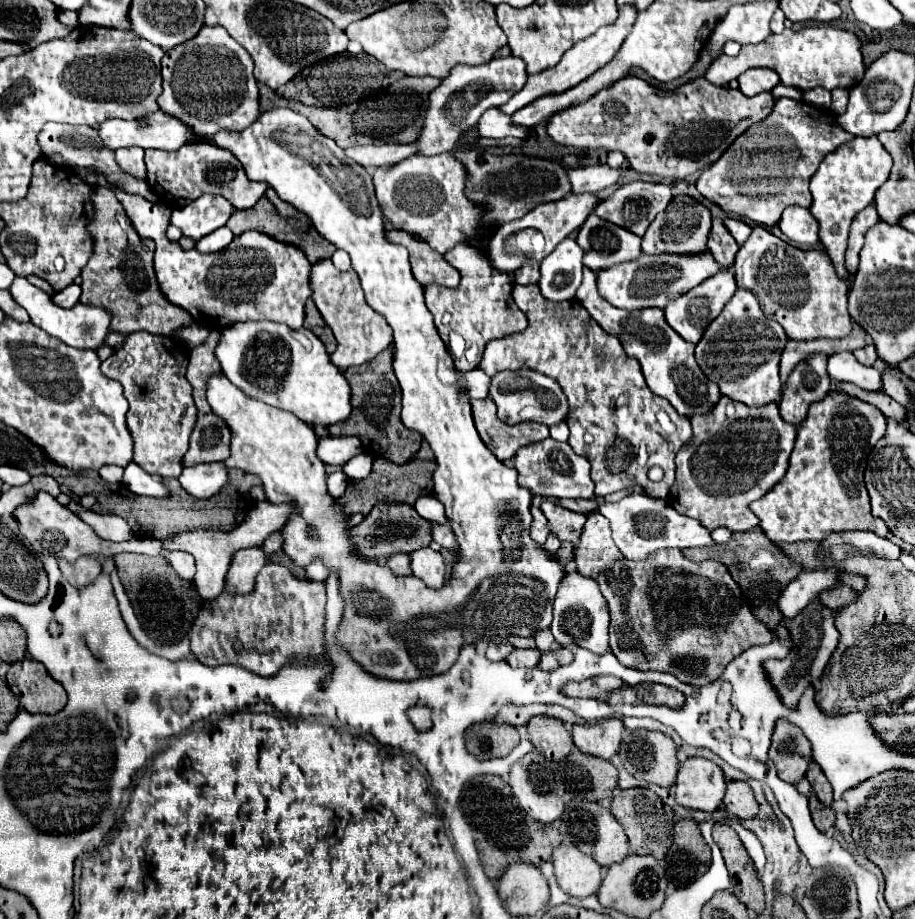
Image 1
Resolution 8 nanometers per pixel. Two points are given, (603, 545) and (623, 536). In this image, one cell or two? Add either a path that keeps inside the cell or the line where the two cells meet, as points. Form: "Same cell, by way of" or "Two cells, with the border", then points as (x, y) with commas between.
Two cells, with the border (597, 512), (600, 512), (609, 521), (612, 539), (626, 559), (643, 560), (643, 558), (648, 558), (649, 554), (661, 549)

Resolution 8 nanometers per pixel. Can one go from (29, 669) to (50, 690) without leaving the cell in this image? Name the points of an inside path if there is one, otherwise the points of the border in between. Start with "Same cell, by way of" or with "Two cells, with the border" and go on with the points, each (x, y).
Same cell, by way of (39, 679)

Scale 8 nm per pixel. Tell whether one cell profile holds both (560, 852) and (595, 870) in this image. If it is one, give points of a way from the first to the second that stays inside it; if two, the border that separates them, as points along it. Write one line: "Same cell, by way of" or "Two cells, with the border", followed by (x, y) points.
Same cell, by way of (575, 864)

